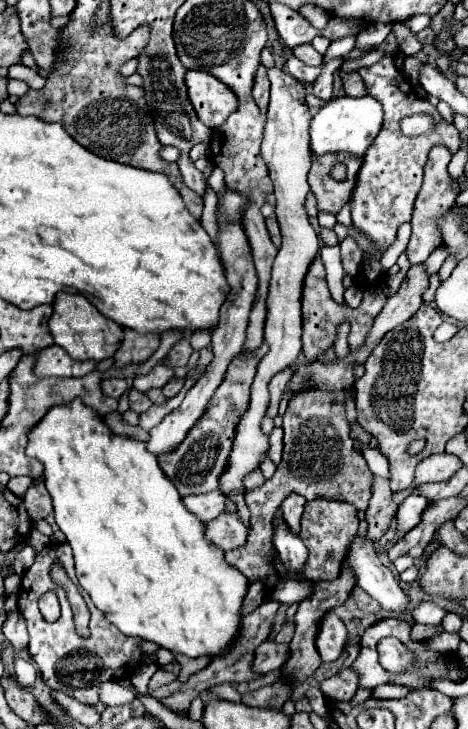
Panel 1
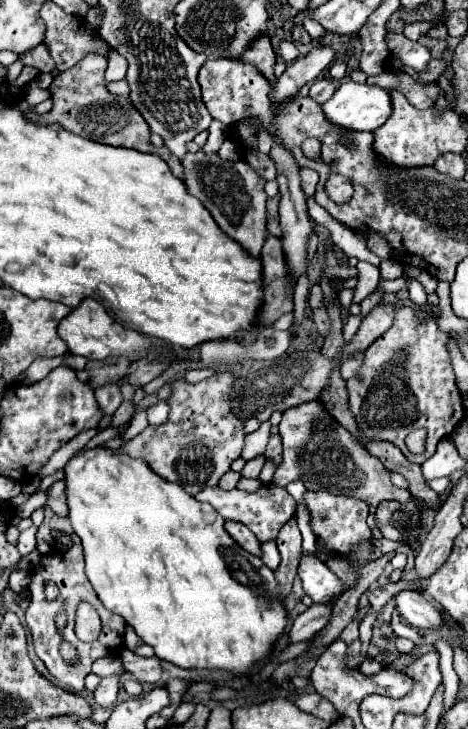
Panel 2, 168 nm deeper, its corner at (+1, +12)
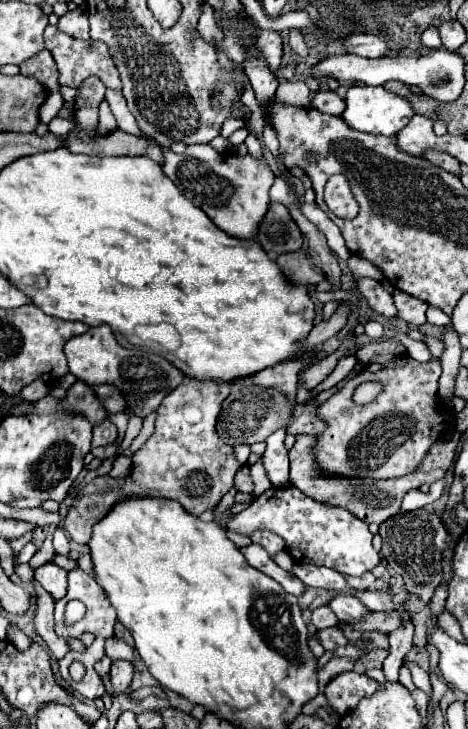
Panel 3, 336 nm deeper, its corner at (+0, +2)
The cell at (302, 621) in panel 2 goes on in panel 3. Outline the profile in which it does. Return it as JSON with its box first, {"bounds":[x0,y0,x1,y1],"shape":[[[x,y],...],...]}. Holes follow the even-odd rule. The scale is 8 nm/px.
{"bounds":[353,610,401,632],"shape":[[[397,610],[393,612],[373,612],[369,616],[369,620],[365,624],[353,624],[353,628],[357,630],[379,630],[379,632],[393,632],[397,628],[401,628],[401,614]]]}

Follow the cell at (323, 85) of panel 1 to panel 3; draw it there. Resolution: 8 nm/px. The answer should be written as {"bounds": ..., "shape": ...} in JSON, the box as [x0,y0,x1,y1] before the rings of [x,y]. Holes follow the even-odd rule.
{"bounds":[311,92,345,116],"shape":[[[317,92],[311,100],[311,106],[315,110],[321,110],[325,114],[331,114],[331,116],[341,116],[343,110],[345,110],[345,100],[337,94],[337,92]]]}

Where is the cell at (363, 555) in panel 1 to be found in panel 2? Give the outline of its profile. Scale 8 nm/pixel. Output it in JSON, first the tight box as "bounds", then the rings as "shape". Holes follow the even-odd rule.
{"bounds":[394,590,440,630],"shape":[[[412,590],[398,592],[394,594],[394,602],[398,614],[404,620],[408,620],[414,628],[428,630],[440,626],[440,612],[428,600],[424,600],[420,592],[412,592]]]}

